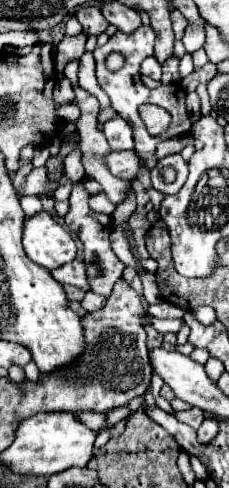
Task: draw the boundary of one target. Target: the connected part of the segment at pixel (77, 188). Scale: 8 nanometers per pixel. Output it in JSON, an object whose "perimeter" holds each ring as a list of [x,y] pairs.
{"perimeter":[[[84,180],[72,182],[72,194],[70,194],[70,212],[64,216],[66,226],[82,240],[84,244],[84,264],[86,264],[86,276],[88,276],[88,286],[96,294],[108,296],[112,292],[112,286],[116,280],[122,276],[124,264],[118,260],[118,256],[110,248],[110,232],[112,232],[112,218],[108,214],[98,214],[88,206],[90,192],[84,188]]]}

